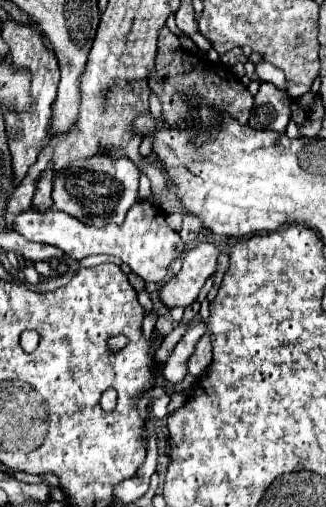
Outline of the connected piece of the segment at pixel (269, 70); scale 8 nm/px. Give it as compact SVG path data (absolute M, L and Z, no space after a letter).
M261 60L261 62L255 66L255 72L257 72L257 76L261 78L261 82L271 82L271 84L275 84L275 86L281 88L281 90L287 88L287 82L285 82L283 72L281 72L279 68L275 68L273 64Z

